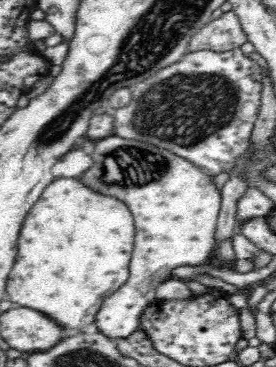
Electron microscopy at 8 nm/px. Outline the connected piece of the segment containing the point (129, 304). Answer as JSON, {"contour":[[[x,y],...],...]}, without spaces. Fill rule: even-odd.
{"contour":[[[96,139],[90,160],[92,166],[80,176],[80,183],[90,186],[96,194],[114,196],[126,204],[135,220],[129,277],[104,300],[95,320],[104,335],[111,339],[126,338],[138,330],[140,314],[146,305],[155,301],[157,284],[170,278],[172,270],[208,264],[217,258],[216,226],[221,194],[206,172],[180,156],[146,142]],[[106,158],[110,158],[110,170],[104,170]]]}

